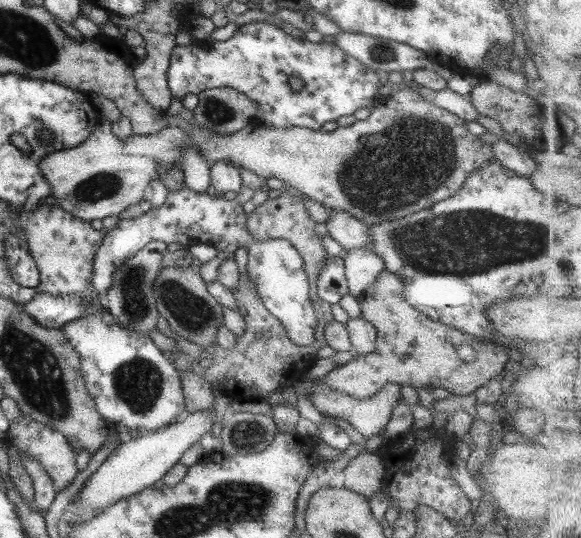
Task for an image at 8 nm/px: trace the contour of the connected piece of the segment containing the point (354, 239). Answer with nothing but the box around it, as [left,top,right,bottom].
[325,209,371,253]

